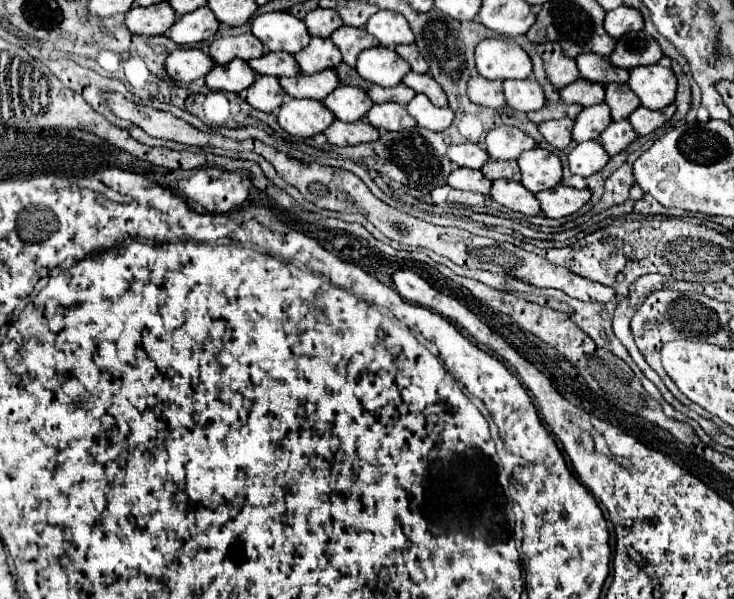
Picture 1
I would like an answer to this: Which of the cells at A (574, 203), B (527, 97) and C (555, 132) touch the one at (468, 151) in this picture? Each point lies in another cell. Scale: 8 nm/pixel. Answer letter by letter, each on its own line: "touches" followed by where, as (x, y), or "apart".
A: apart
B: apart
C: apart

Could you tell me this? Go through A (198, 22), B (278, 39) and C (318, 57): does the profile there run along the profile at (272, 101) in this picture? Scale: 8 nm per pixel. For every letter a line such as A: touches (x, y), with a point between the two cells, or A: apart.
A: apart
B: apart
C: apart

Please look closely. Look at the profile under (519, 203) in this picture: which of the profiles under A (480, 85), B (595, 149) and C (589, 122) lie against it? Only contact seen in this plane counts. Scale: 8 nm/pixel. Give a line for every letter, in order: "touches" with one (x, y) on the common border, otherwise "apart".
A: apart
B: apart
C: apart

